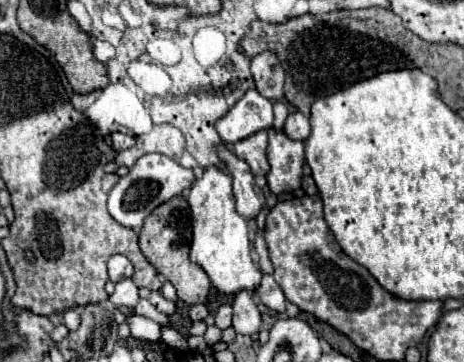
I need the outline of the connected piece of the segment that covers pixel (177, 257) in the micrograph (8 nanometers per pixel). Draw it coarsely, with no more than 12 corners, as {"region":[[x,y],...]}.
{"region":[[180,195],[140,229],[144,257],[186,305],[204,303],[210,279],[188,259],[192,225]]}

